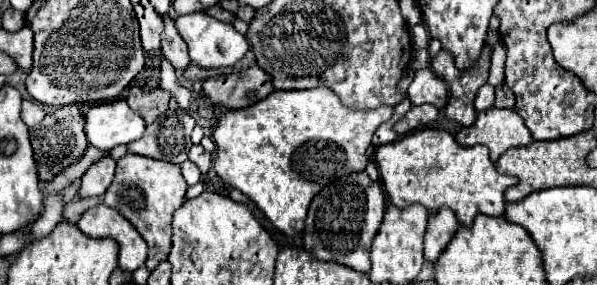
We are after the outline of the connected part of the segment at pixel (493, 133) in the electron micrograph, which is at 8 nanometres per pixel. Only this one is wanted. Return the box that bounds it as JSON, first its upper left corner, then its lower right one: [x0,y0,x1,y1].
[456,109,534,163]

